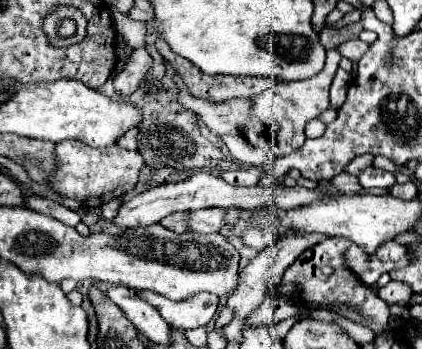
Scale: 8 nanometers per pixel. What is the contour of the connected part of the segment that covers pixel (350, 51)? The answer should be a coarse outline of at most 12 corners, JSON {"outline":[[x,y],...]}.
{"outline":[[358,40],[358,44],[340,44],[342,56],[354,64],[368,52],[370,44]]}

